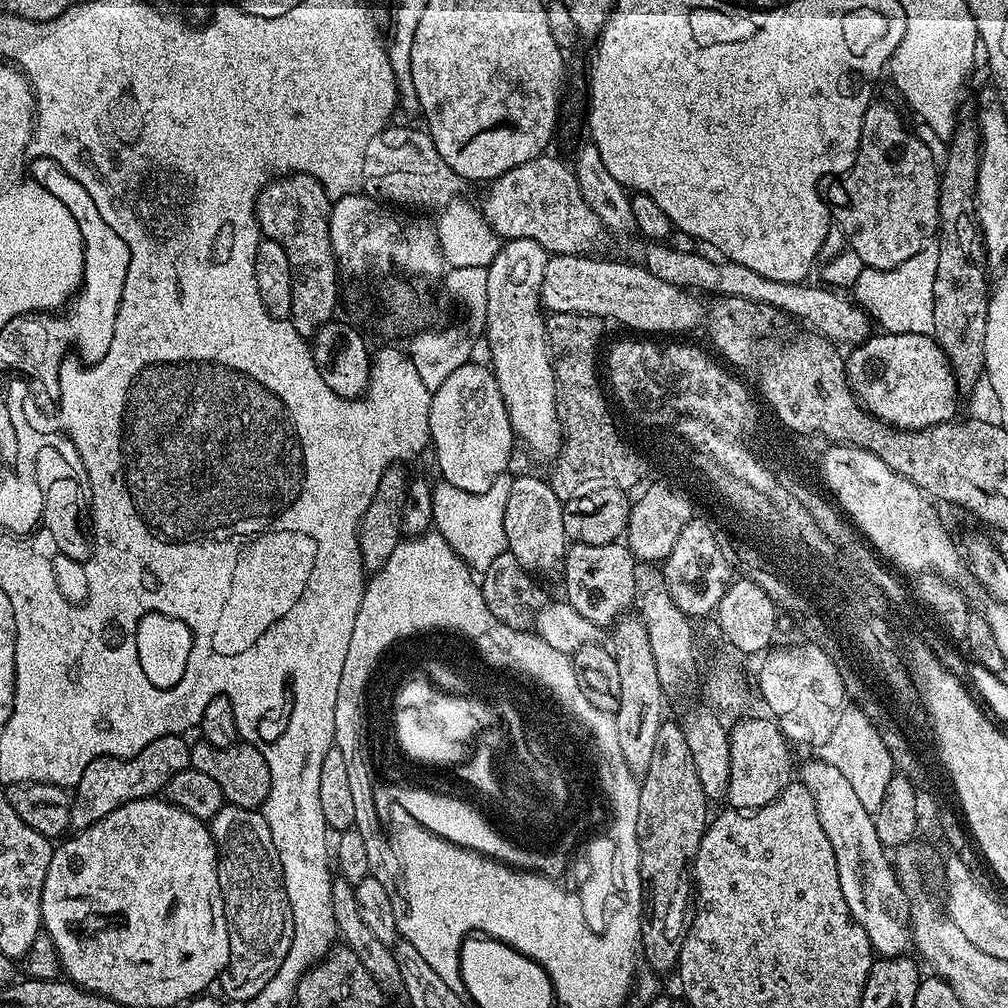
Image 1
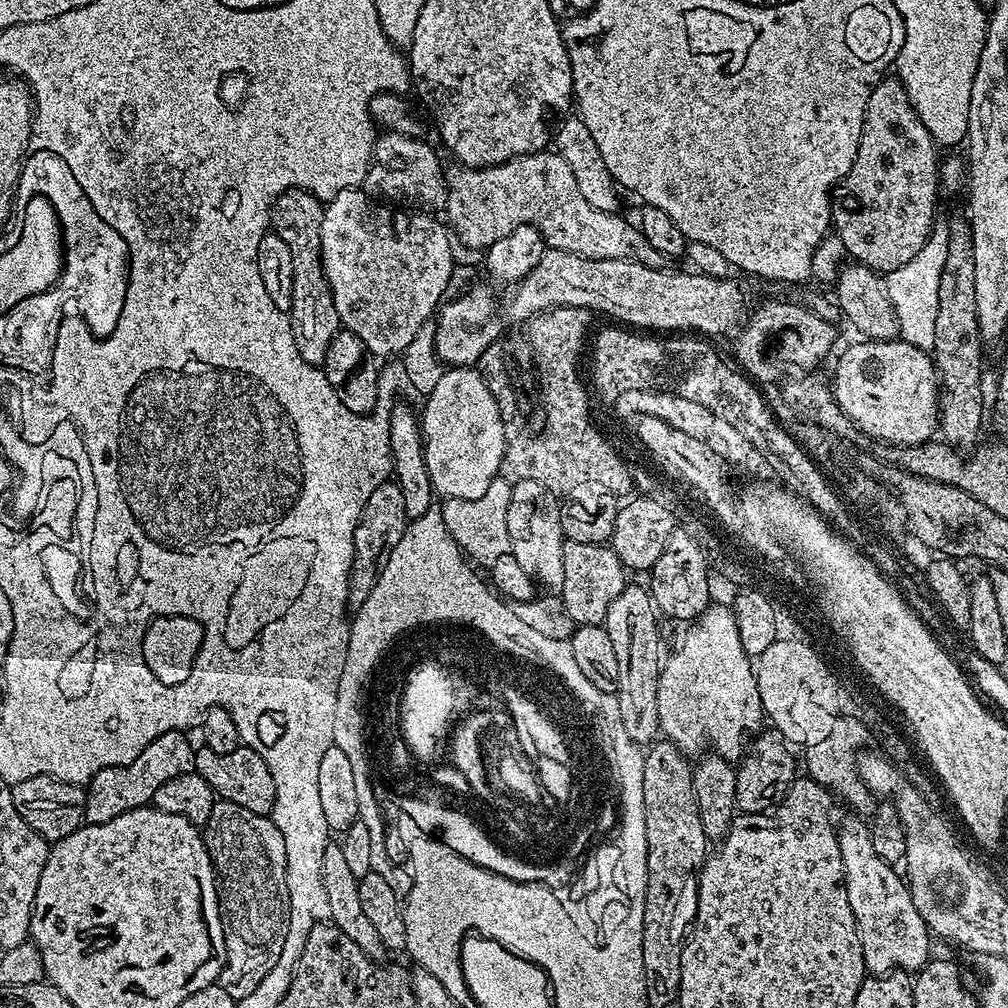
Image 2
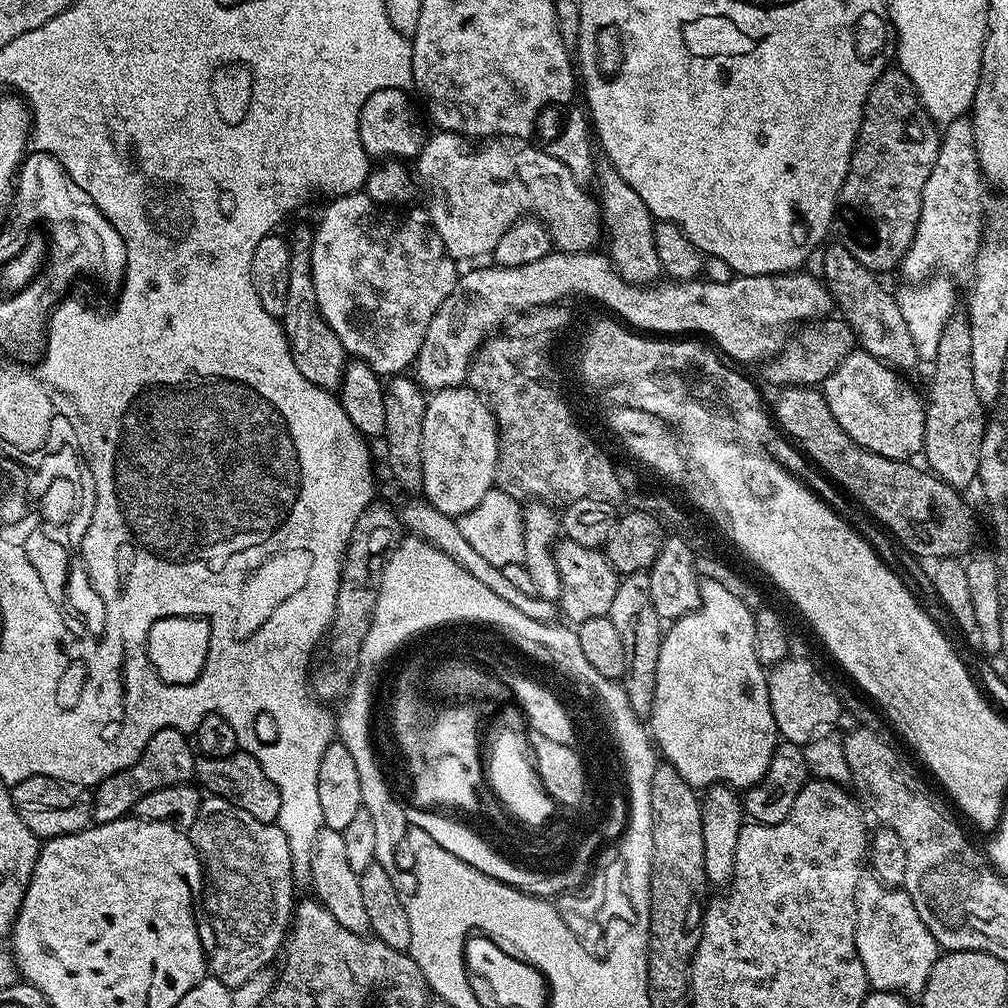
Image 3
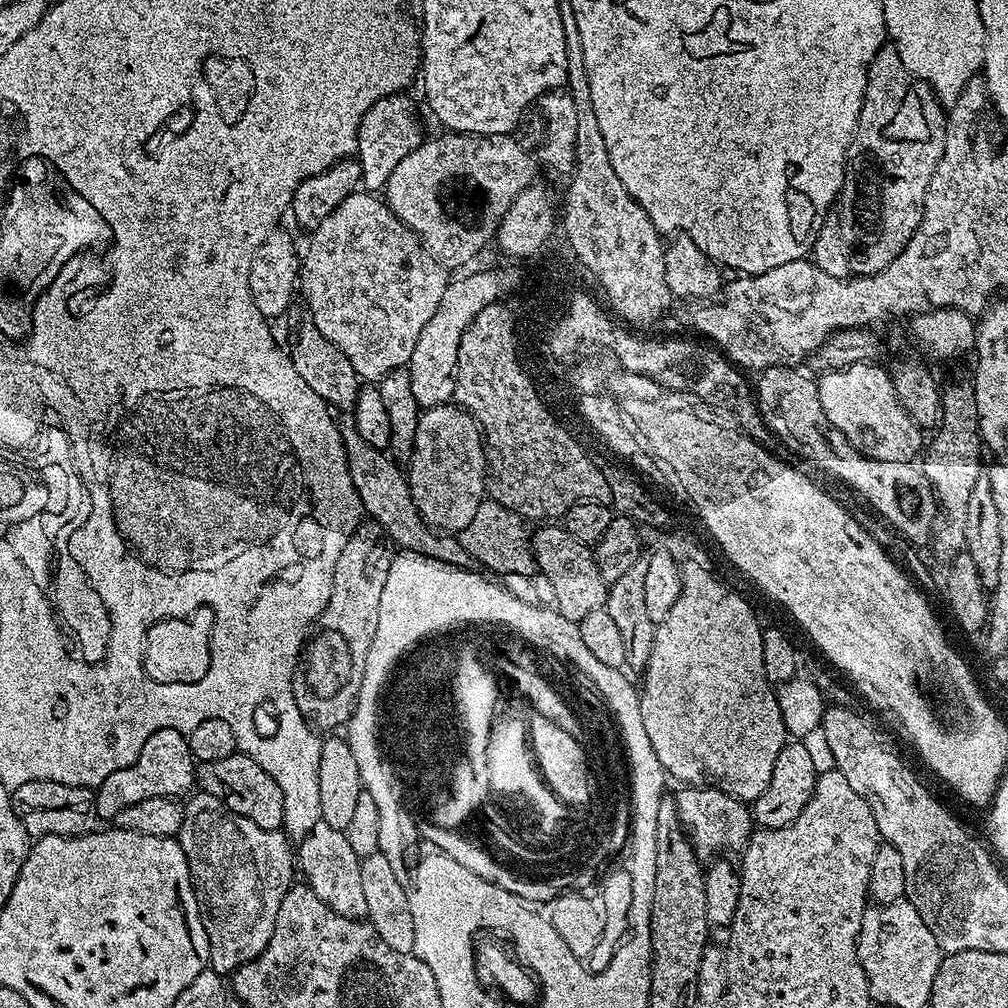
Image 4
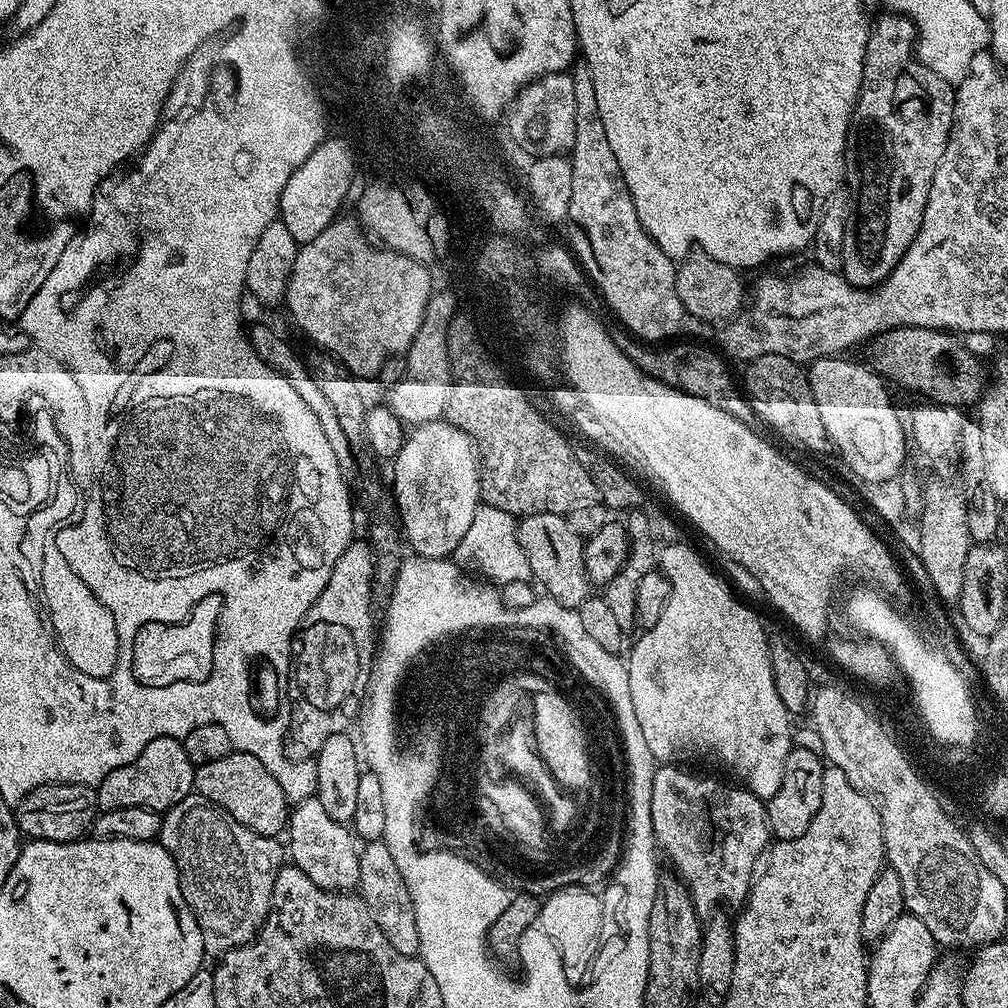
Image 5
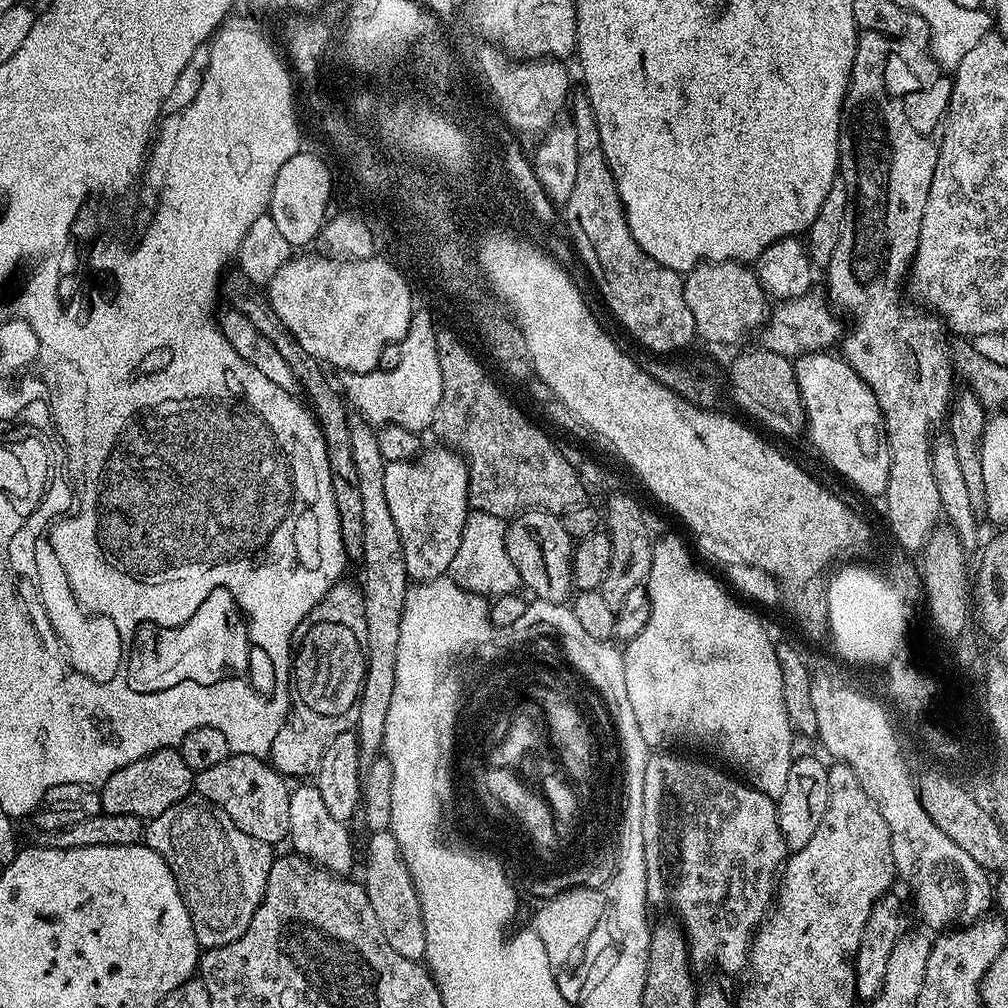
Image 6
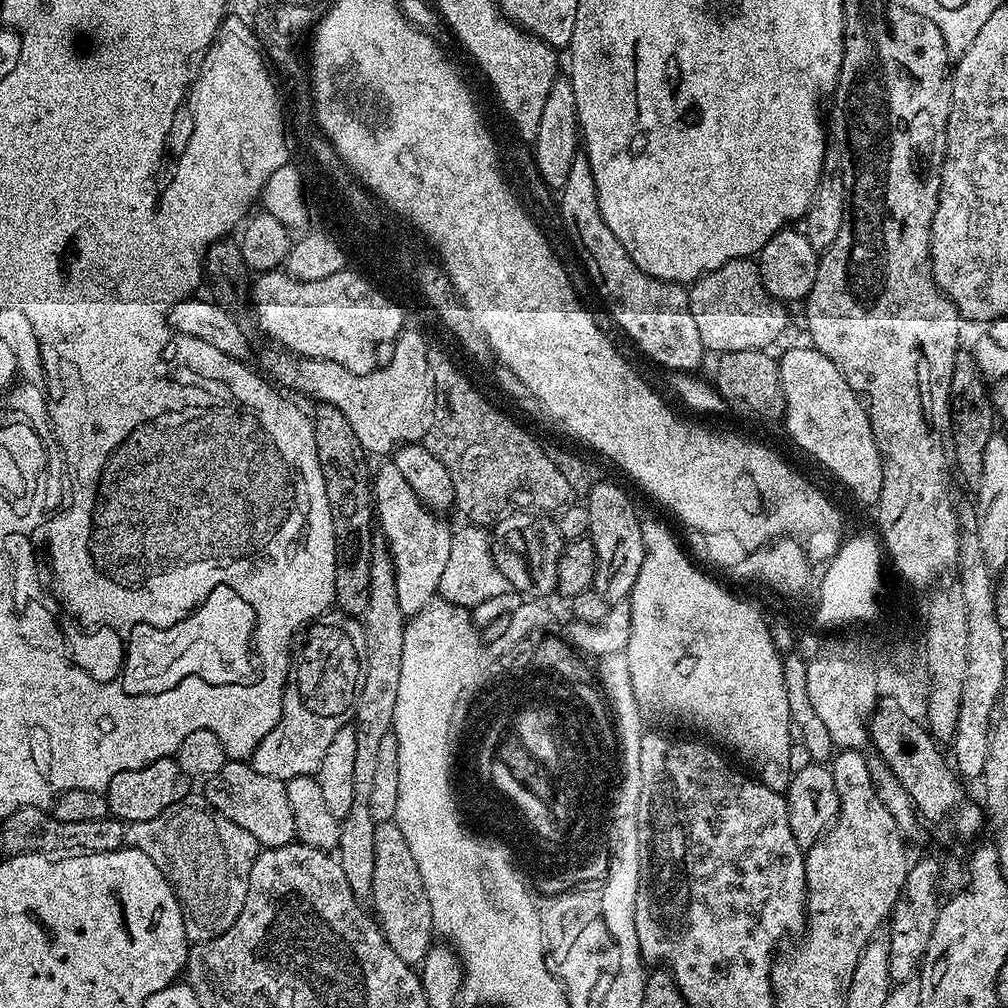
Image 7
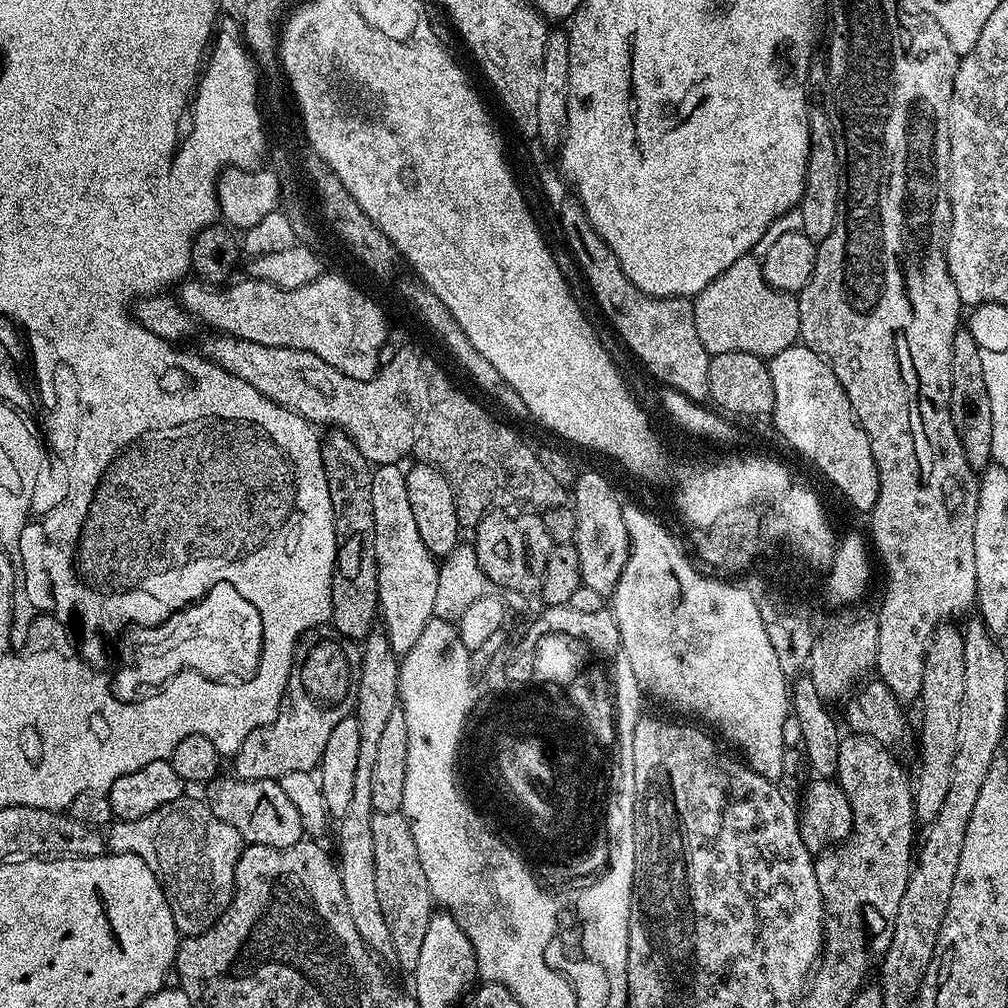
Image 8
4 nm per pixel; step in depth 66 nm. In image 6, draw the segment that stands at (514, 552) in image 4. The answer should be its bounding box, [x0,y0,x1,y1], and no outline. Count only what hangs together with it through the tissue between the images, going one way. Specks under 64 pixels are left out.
[447,511,520,598]

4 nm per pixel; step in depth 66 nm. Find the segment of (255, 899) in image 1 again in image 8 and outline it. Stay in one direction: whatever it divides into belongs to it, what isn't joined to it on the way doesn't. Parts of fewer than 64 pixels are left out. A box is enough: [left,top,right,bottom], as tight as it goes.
[106,794,246,937]

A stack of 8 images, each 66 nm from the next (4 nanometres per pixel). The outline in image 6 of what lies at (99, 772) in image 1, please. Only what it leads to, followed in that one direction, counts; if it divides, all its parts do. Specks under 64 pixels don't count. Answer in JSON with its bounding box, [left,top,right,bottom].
[99,748,194,818]

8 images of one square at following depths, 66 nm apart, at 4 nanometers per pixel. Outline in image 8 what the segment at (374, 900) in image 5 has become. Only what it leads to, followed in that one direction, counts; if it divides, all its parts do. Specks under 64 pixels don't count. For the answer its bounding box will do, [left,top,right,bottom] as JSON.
[372,811,434,970]

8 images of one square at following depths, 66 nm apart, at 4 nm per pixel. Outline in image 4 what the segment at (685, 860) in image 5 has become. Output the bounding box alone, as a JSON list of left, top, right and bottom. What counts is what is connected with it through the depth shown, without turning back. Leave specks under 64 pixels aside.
[674,786,754,862]

